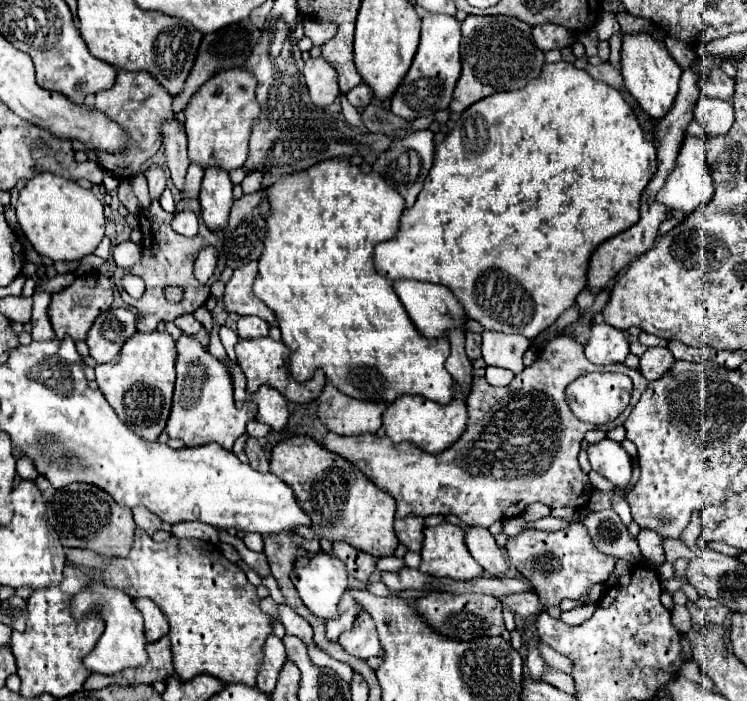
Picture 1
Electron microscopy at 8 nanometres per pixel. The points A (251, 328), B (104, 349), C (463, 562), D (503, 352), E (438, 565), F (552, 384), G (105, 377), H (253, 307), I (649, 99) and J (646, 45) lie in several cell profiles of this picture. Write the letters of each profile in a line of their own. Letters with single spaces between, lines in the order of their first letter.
A
B
C E
D
F
G
H
I J

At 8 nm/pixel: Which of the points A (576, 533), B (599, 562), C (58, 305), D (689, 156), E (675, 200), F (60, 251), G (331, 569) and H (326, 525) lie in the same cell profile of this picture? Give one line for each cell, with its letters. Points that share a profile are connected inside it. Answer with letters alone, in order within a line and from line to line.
A B
C
D E
F
G
H

